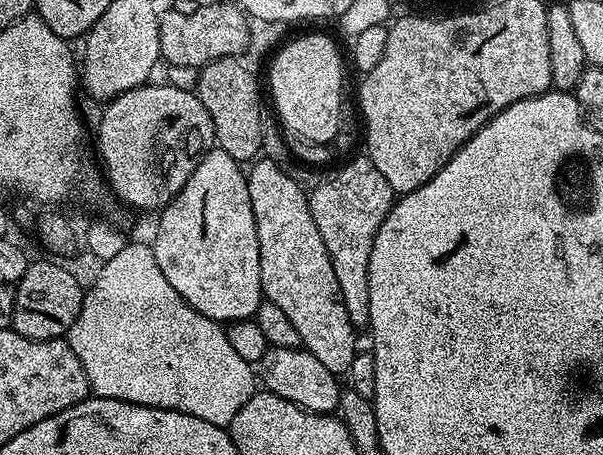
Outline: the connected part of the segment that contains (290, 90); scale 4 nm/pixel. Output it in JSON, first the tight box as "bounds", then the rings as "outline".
{"bounds":[271,36,343,145],"outline":[[[299,36],[289,40],[274,53],[275,61],[271,64],[271,96],[275,99],[275,108],[287,132],[296,132],[304,140],[330,145],[341,131],[339,119],[343,116],[343,60],[339,57],[339,48],[327,36]]]}

